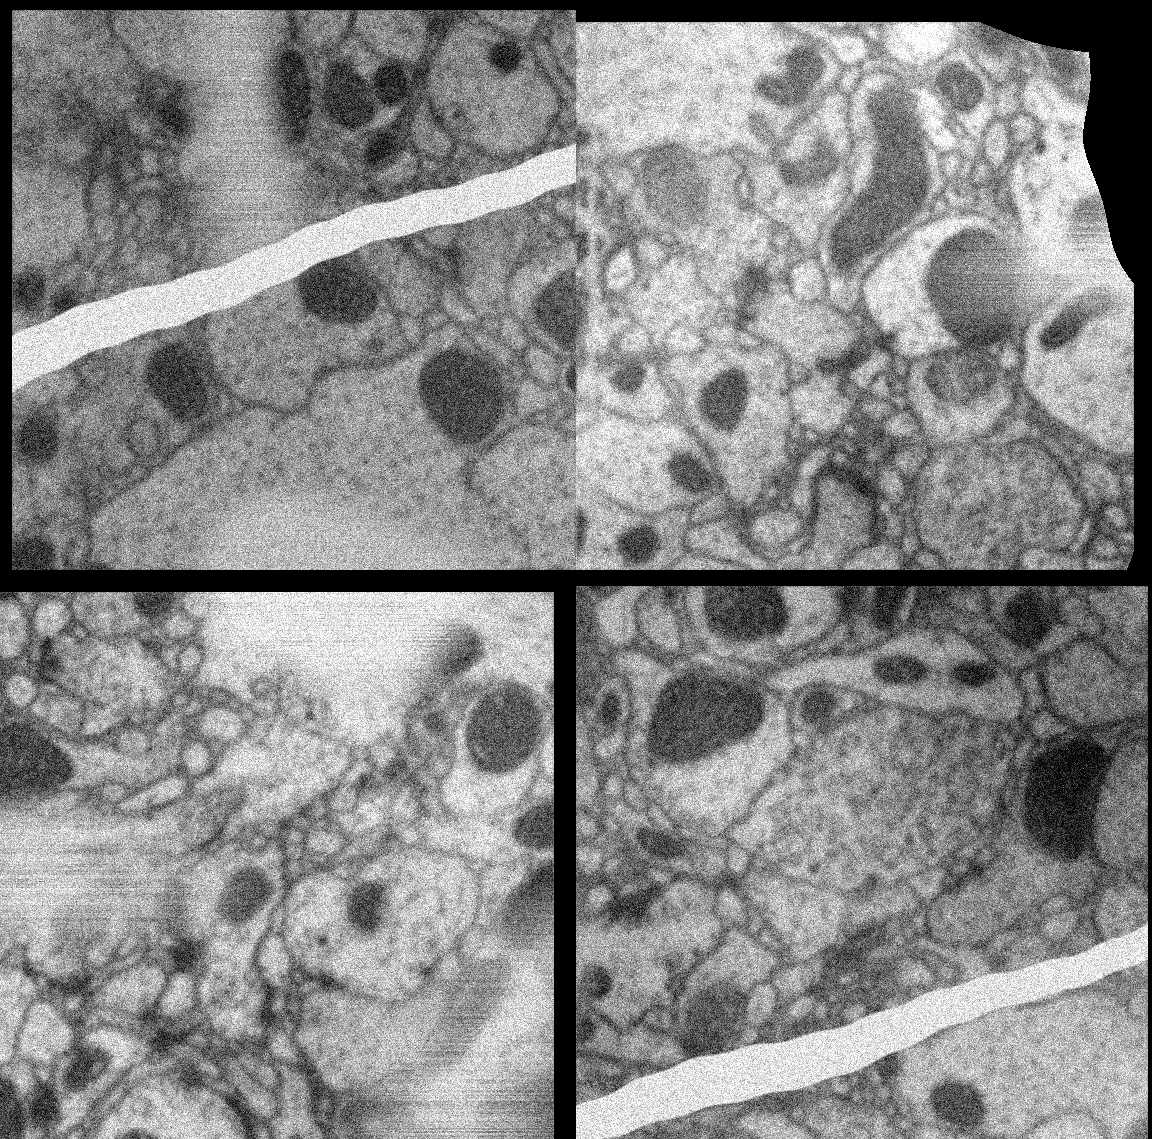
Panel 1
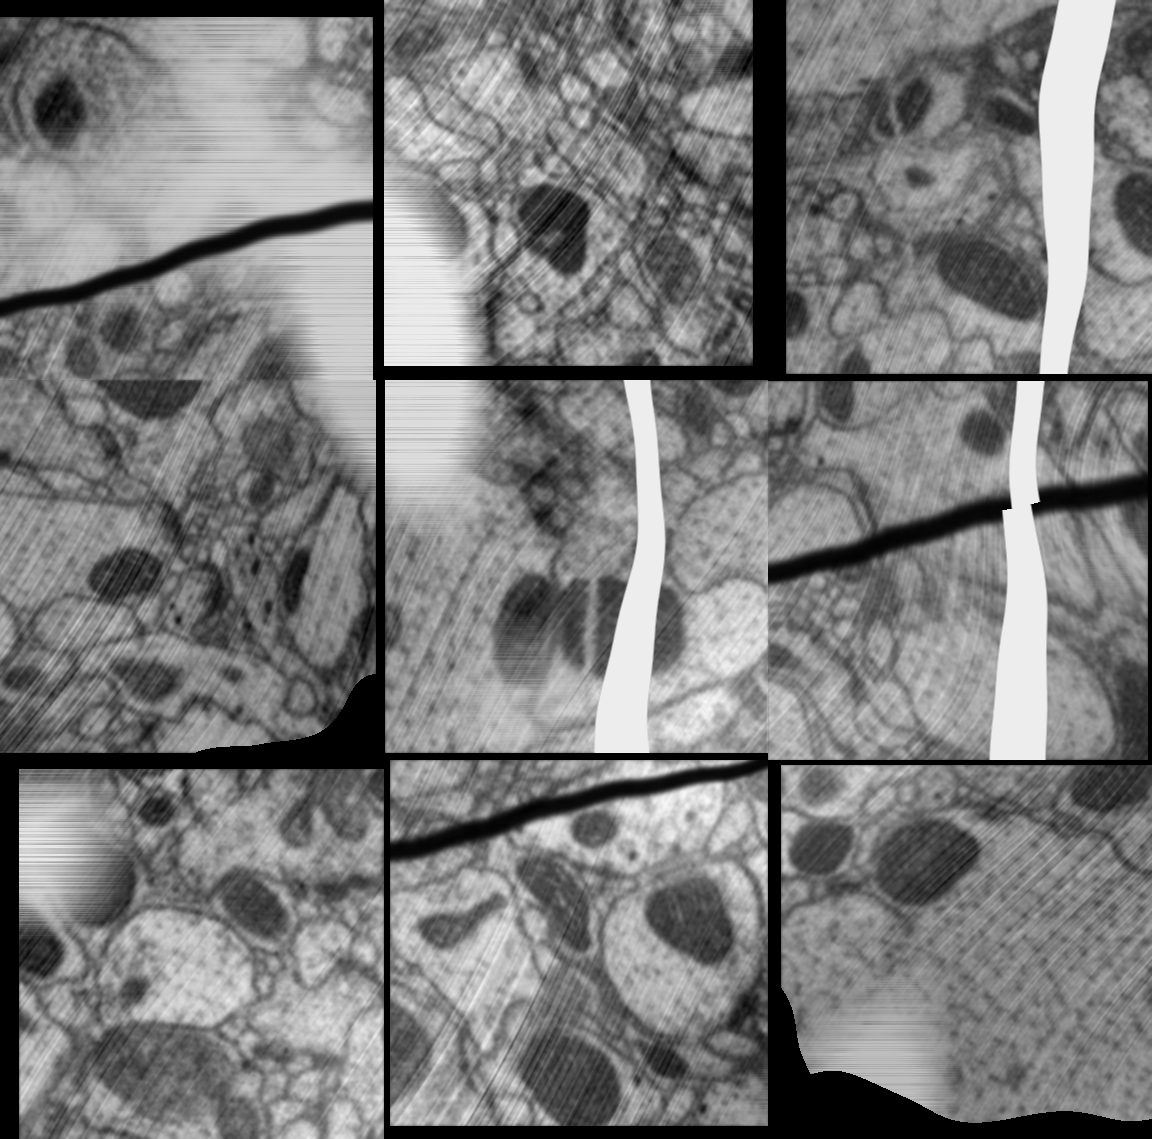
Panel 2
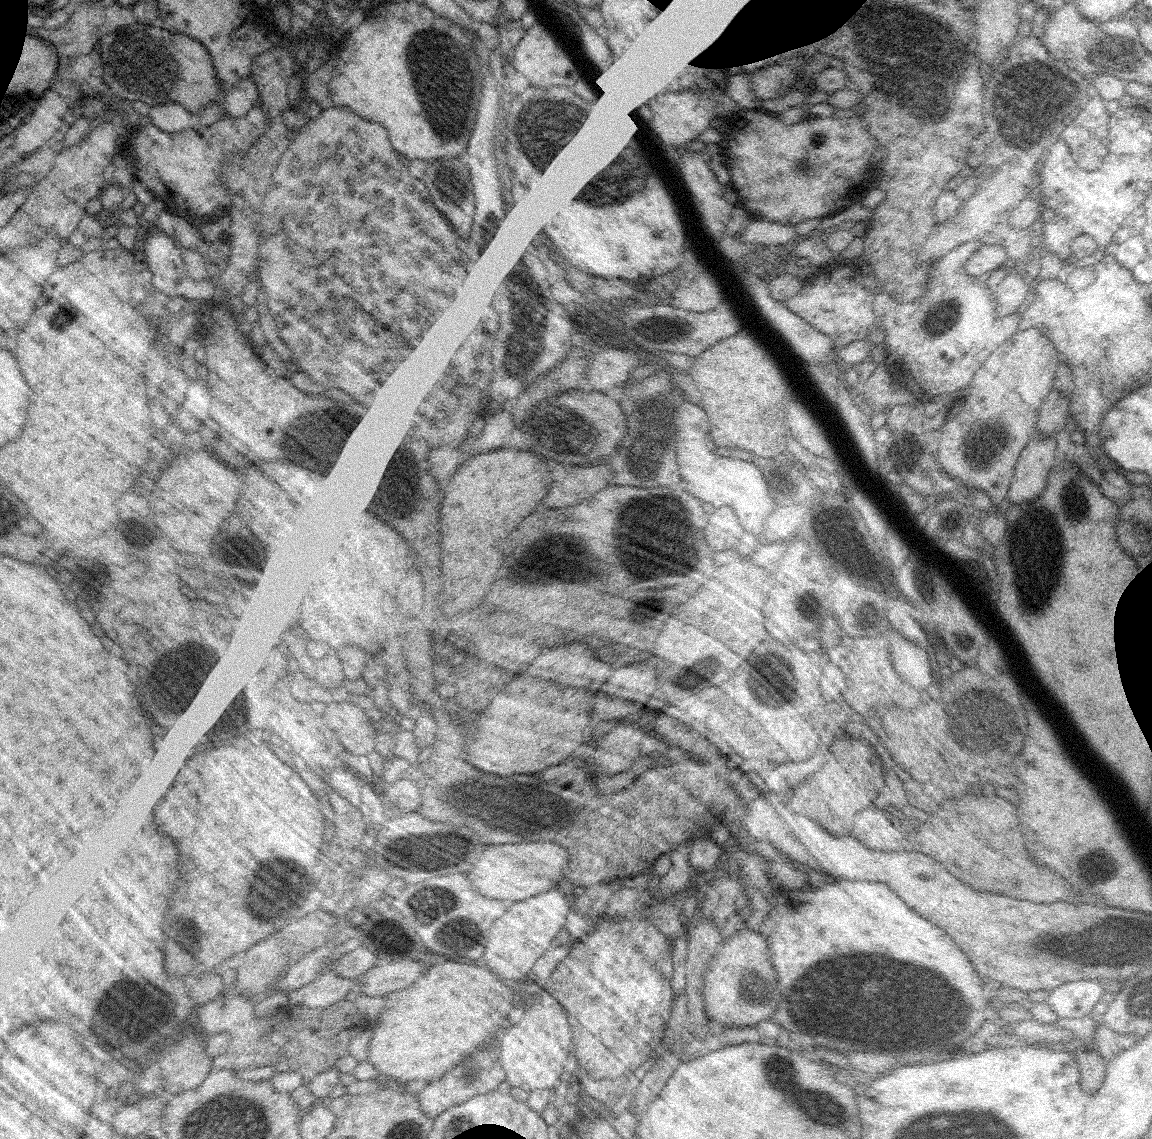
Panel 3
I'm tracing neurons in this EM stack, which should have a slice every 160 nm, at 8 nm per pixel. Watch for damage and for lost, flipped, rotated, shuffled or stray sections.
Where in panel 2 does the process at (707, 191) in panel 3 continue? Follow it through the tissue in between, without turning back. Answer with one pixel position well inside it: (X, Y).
(627, 307)

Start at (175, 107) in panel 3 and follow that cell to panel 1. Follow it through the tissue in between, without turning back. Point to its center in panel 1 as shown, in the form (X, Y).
(761, 1001)

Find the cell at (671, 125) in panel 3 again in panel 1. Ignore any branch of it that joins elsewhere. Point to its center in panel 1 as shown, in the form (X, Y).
(46, 1033)

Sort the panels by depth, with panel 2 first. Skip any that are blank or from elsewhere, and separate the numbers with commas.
2, 1, 3

